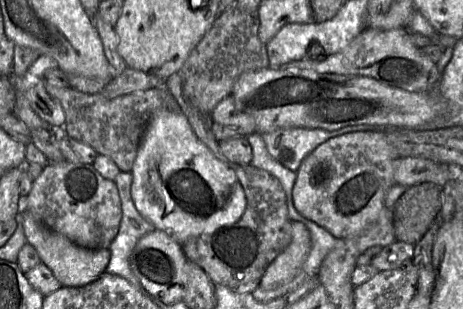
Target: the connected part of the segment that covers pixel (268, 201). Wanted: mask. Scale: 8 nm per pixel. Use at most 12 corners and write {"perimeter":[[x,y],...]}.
{"perimeter":[[250,164],[234,224],[181,246],[214,284],[252,293],[291,243],[285,192]]}

